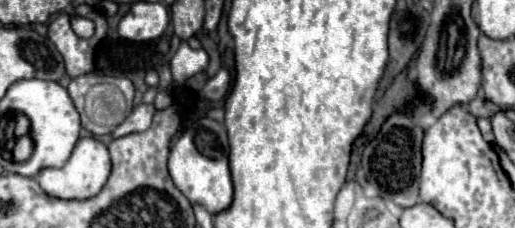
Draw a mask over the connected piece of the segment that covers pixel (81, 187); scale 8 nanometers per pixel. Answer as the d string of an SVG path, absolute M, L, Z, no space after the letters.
M80 138L78 144L74 146L70 160L62 168L42 168L42 172L38 172L38 176L36 176L36 180L38 180L38 184L42 184L42 190L48 196L62 198L62 200L74 200L74 198L88 200L88 198L94 198L104 188L108 176L110 176L108 148L96 138Z

